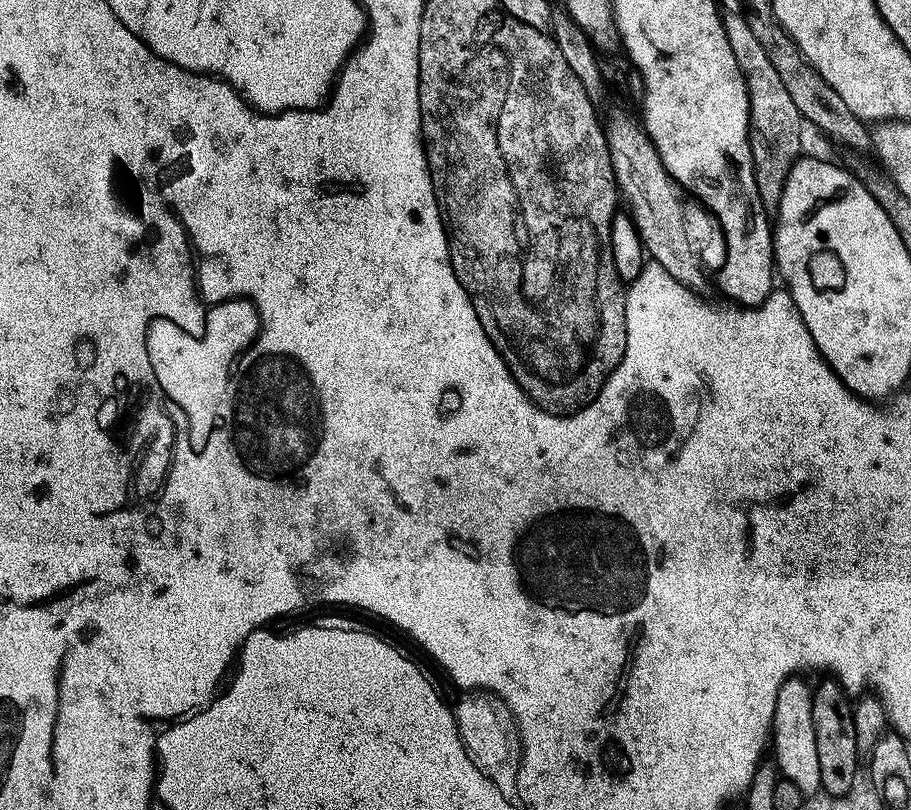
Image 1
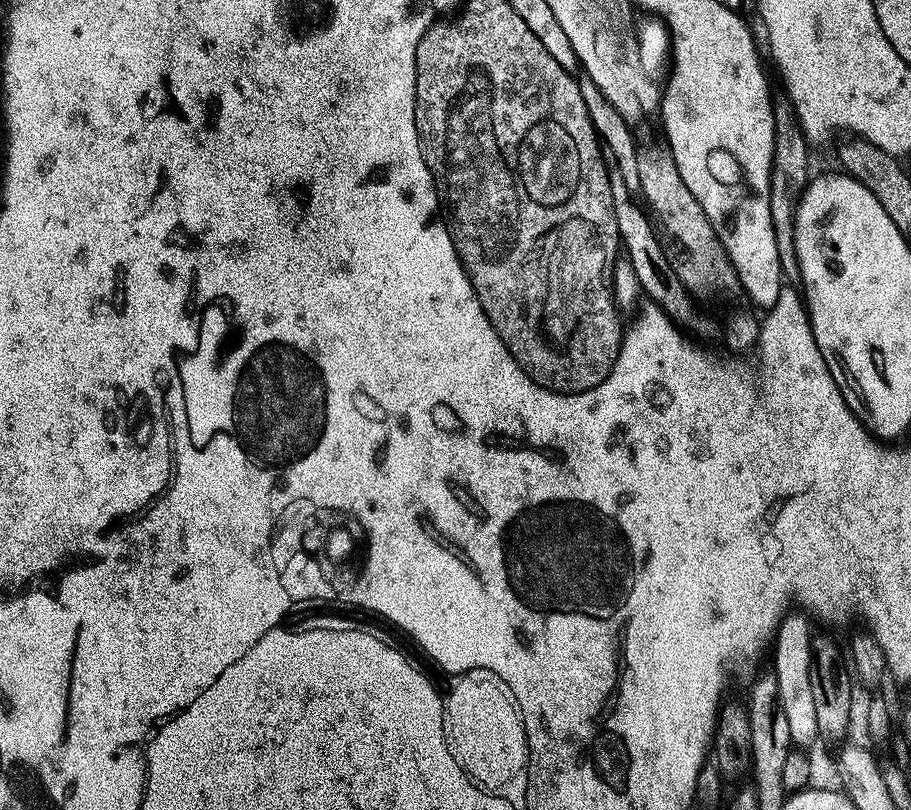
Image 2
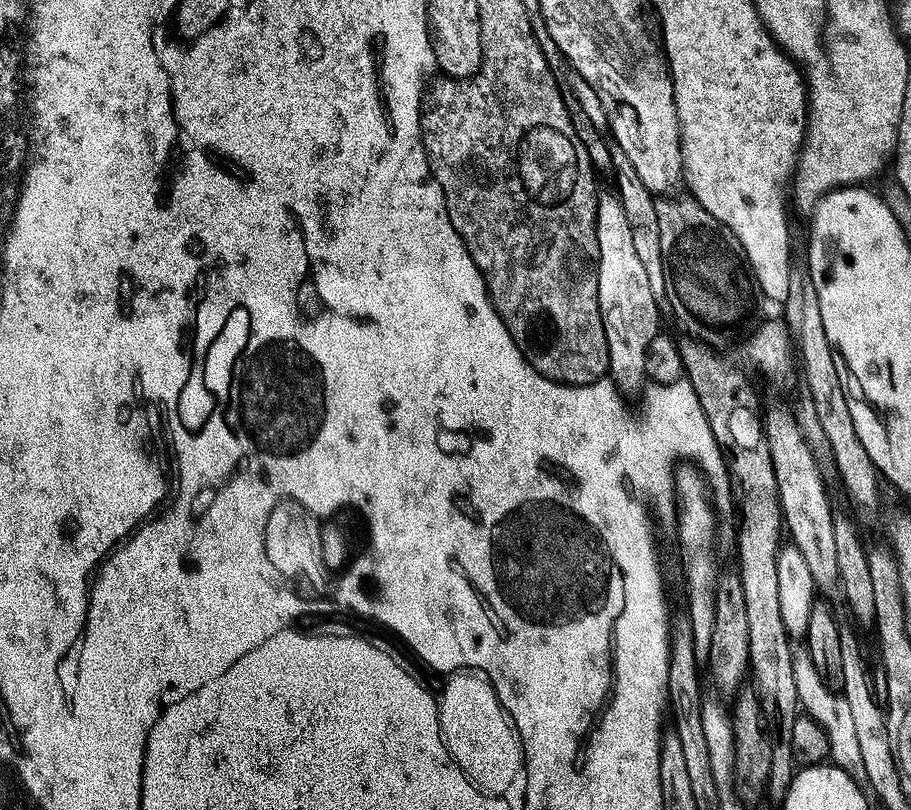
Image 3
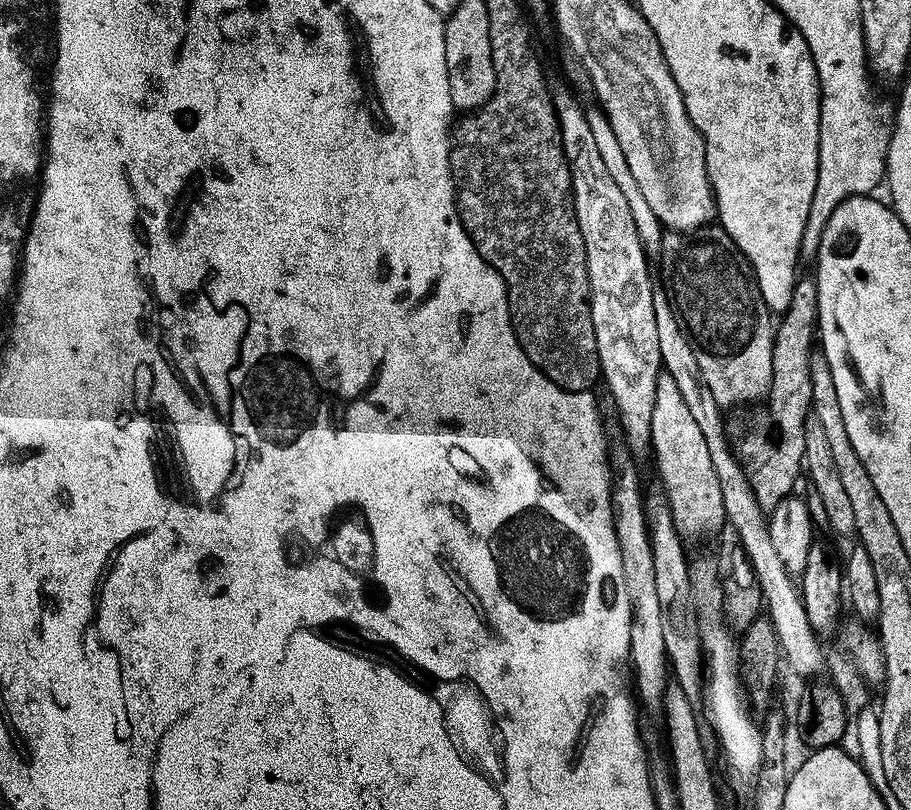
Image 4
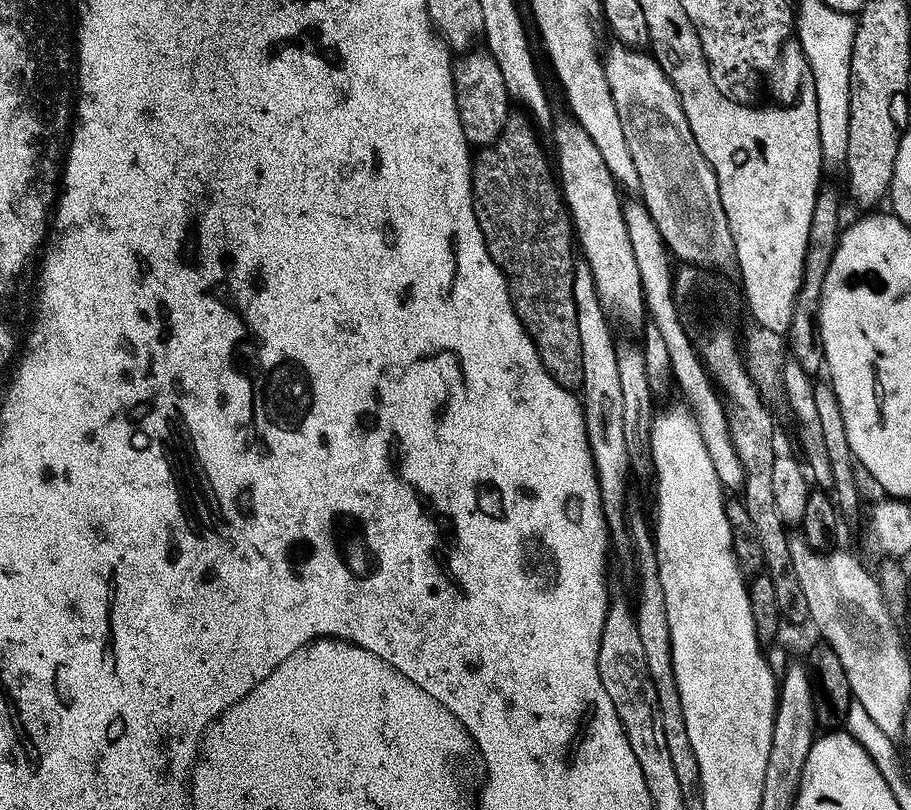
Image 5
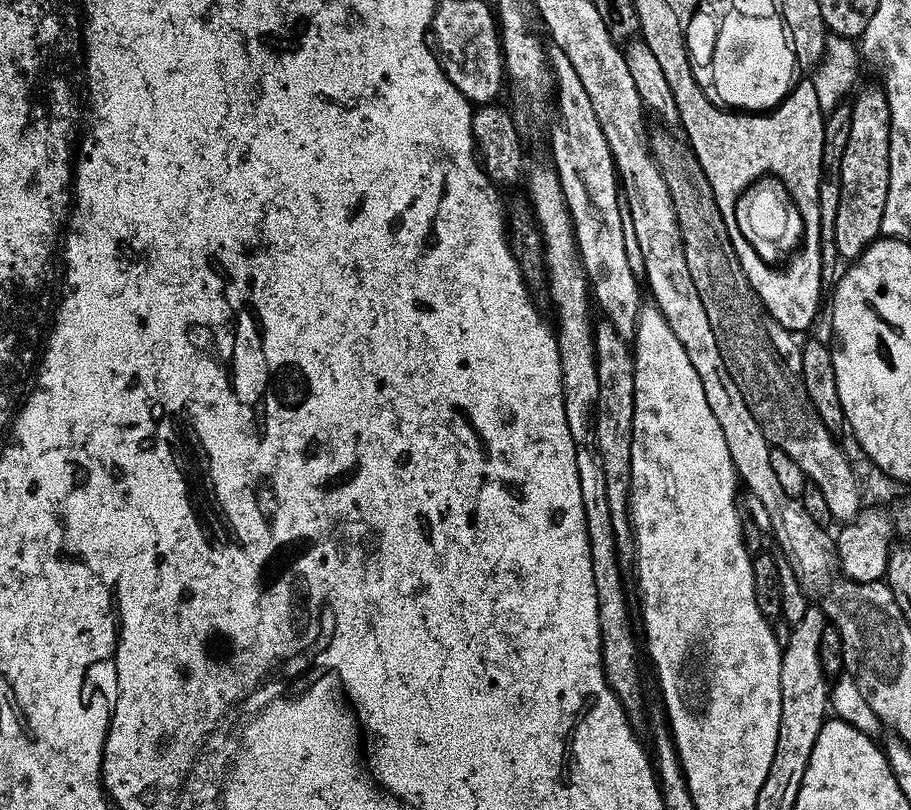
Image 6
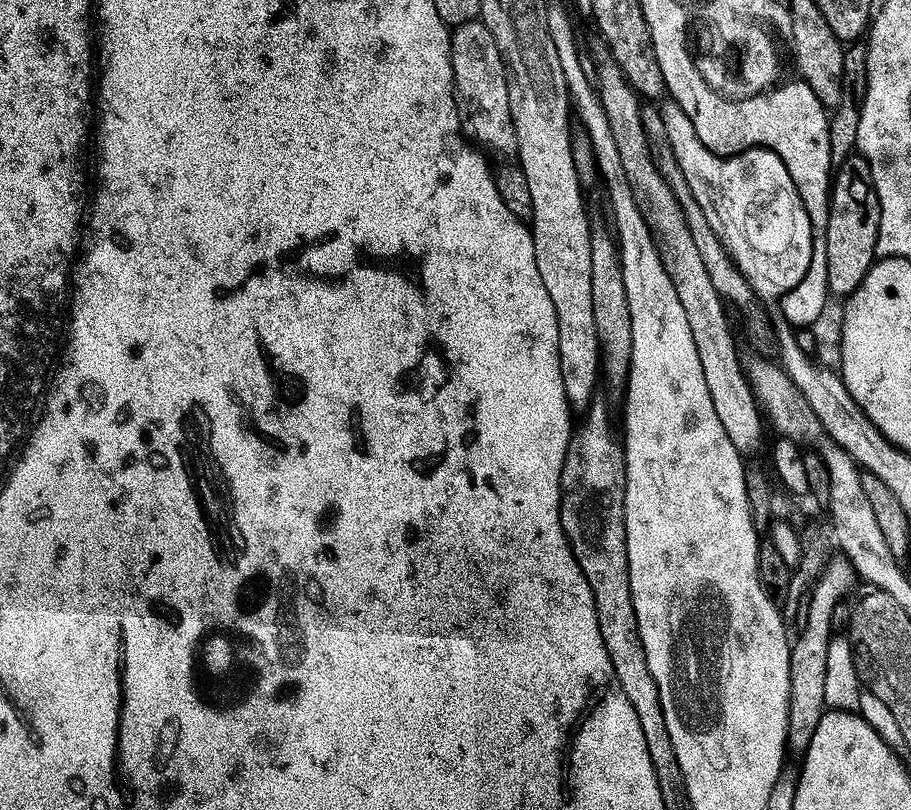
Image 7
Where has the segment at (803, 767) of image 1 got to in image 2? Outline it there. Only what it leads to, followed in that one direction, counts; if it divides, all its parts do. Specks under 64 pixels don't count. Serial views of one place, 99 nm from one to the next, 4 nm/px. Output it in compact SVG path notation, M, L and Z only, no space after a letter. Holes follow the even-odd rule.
M789 614L781 620L780 627L776 629L774 651L771 656L773 655L772 660L776 663L774 675L778 682L778 698L782 702L782 710L790 726L790 738L793 745L807 750L817 742L820 731L810 687L810 654L812 653L813 633L808 632L809 617L804 614L799 615ZM775 648L776 653L774 653Z

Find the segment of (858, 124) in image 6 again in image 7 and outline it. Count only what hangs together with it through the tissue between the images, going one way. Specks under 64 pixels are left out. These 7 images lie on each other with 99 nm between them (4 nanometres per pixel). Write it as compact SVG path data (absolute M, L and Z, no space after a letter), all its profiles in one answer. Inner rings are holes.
M852 154L844 165L837 167L828 202L826 230L826 278L833 297L847 298L866 278L877 259L876 243L880 233L880 203L874 190L870 166L859 154Z

